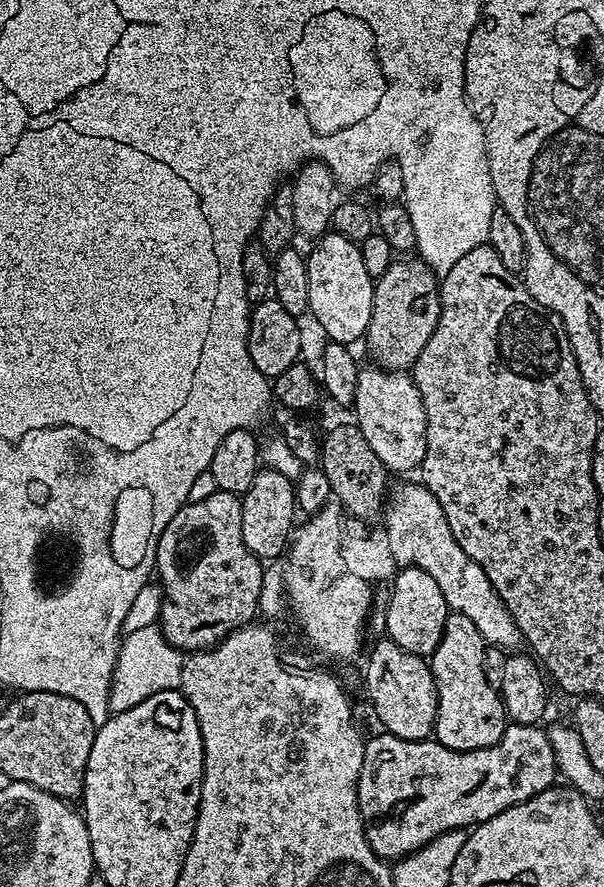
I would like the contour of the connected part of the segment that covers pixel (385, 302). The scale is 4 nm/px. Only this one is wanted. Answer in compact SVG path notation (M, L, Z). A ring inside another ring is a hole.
M419 258L395 259L386 272L377 277L372 289L370 326L365 345L389 371L407 371L416 364L441 314L437 275Z

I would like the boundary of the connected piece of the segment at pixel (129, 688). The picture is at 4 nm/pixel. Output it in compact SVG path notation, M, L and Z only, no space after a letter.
M157 625L127 633L116 656L109 692L109 709L113 713L125 712L154 694L179 689L182 664L183 655L180 650L169 643Z

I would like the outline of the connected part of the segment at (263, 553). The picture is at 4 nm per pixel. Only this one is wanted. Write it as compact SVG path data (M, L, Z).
M261 467L256 473L254 482L250 482L250 490L242 493L240 509L242 510L242 542L246 542L249 550L261 562L272 562L283 557L289 547L294 525L297 523L296 516L298 517L293 481L288 480L286 474L278 474L276 468Z

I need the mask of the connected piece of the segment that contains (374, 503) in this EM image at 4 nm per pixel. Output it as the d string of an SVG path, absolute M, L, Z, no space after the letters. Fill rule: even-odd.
M355 423L340 424L337 428L330 429L328 433L323 433L318 464L330 482L332 496L351 516L355 516L357 520L372 522L376 515L378 517L381 515L386 504L384 487L388 484L390 472L384 467L378 454L370 450L370 442L362 438L360 429Z

